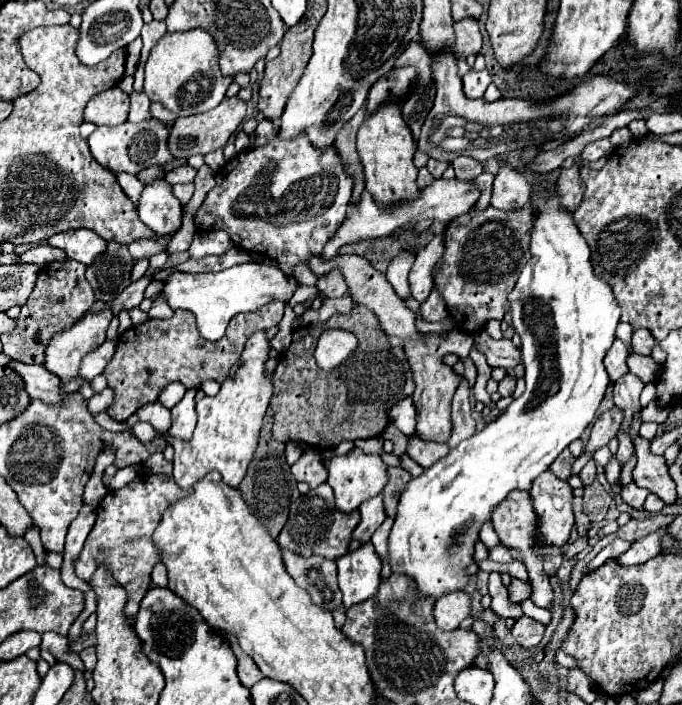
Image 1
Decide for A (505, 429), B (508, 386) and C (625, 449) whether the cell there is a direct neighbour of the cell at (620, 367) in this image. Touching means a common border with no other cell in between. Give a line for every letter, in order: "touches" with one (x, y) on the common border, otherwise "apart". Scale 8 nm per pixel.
A: touches (603, 360)
B: apart
C: apart

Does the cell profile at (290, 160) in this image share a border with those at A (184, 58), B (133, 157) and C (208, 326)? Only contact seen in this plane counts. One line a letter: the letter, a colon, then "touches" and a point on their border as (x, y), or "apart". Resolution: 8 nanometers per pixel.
A: apart
B: apart
C: touches (284, 273)

